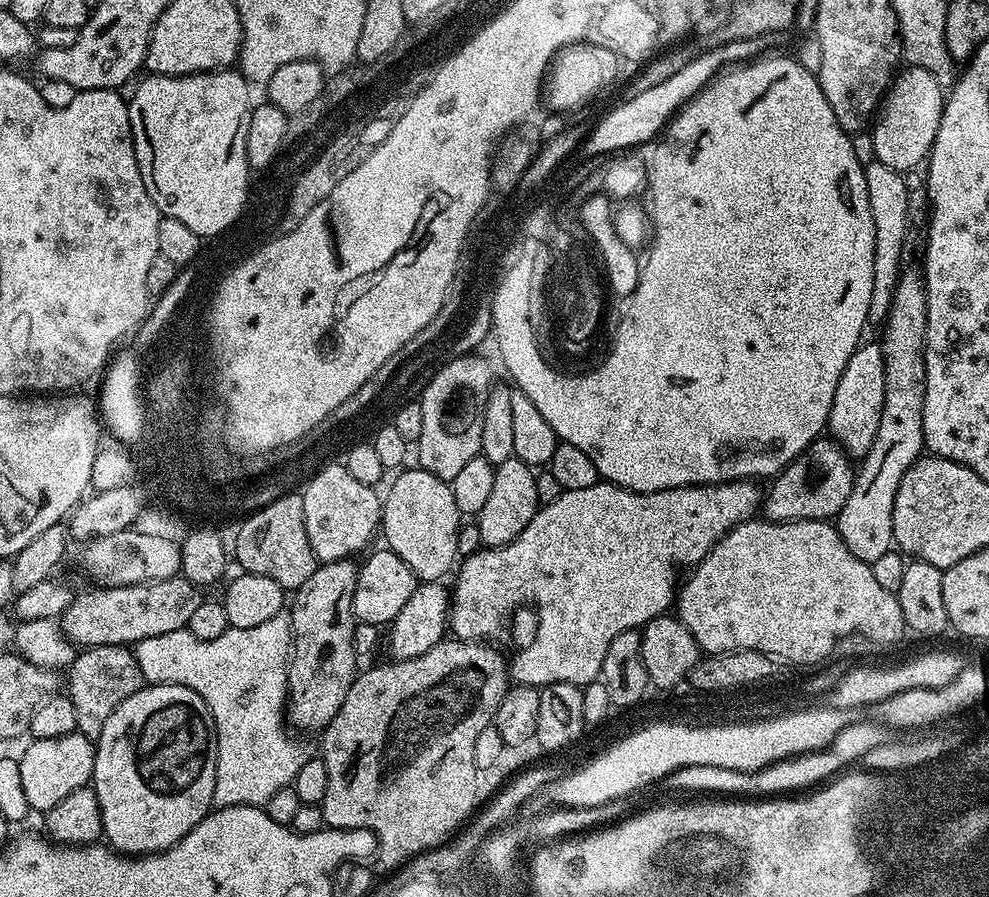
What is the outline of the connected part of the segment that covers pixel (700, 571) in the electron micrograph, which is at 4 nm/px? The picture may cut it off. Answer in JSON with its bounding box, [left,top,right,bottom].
[674,518,905,664]

